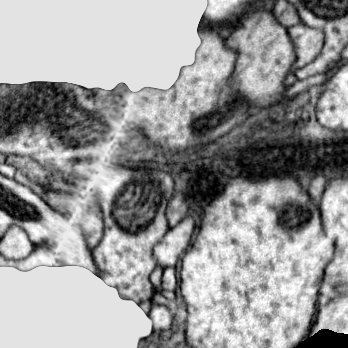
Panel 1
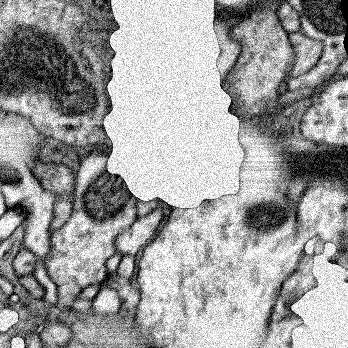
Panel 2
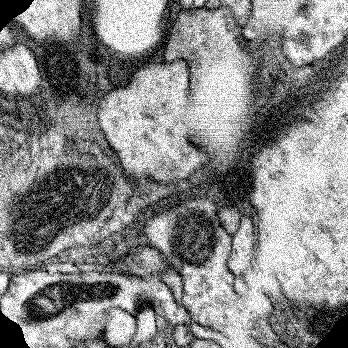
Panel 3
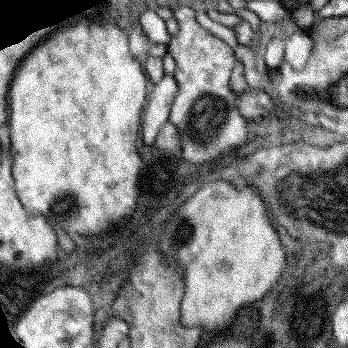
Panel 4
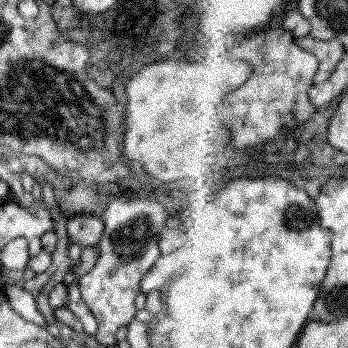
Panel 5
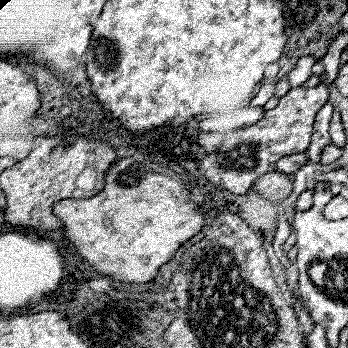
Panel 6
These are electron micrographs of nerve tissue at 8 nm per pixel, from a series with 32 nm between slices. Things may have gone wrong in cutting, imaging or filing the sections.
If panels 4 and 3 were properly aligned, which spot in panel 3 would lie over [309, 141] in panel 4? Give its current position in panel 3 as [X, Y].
[85, 249]

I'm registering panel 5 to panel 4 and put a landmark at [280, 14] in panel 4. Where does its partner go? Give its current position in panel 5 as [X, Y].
[14, 294]

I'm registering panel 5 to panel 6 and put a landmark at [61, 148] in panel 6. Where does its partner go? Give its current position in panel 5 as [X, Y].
[286, 121]

